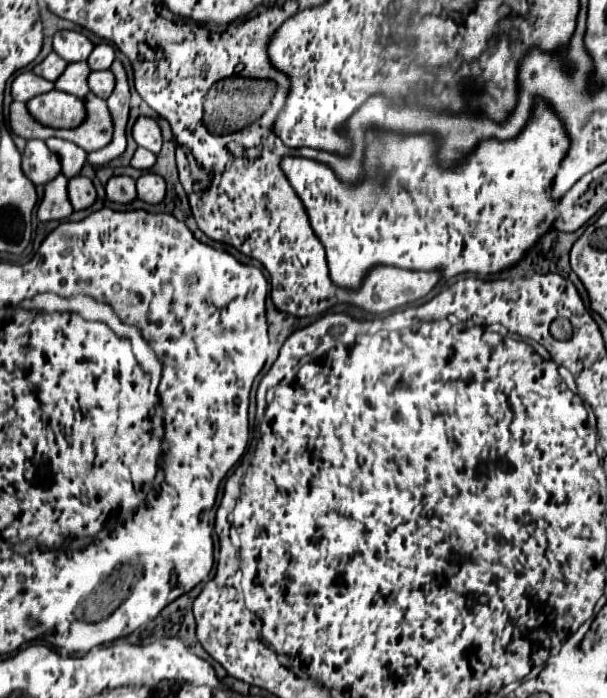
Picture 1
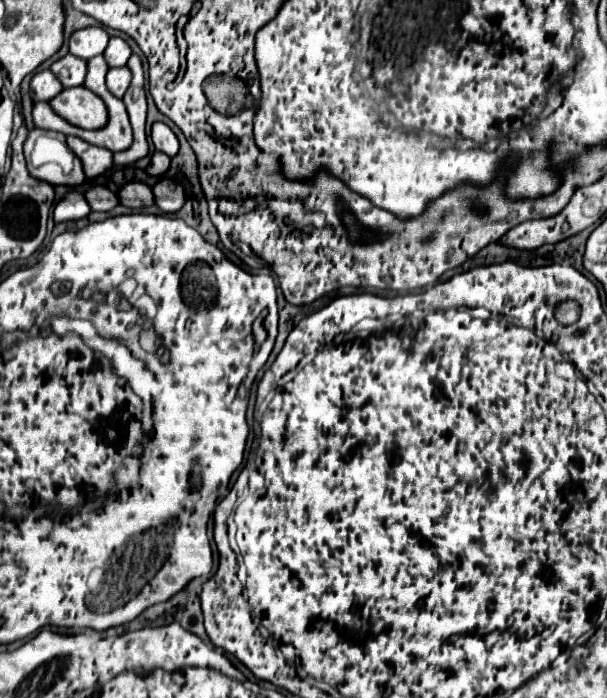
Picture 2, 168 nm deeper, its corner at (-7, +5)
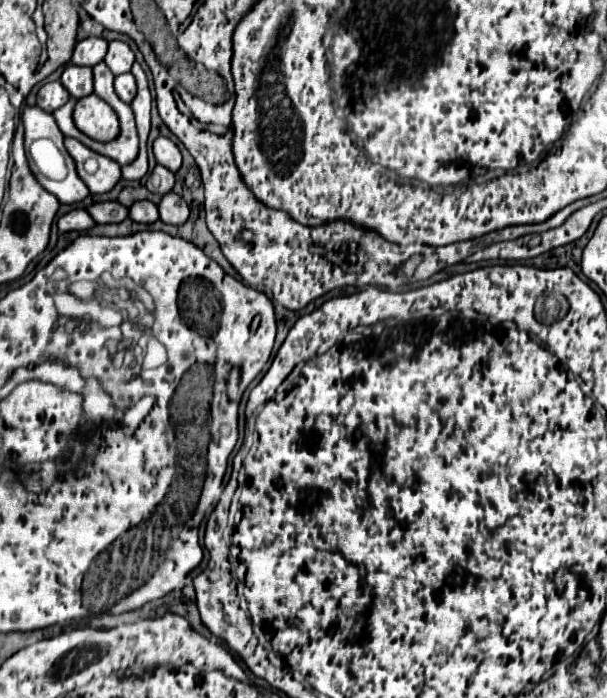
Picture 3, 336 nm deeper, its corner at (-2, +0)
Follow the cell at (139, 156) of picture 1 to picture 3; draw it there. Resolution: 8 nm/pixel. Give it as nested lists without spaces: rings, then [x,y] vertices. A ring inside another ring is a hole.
[[[156,165],[154,171],[152,171],[152,175],[148,177],[146,187],[148,187],[150,193],[166,195],[166,193],[172,191],[174,181],[176,181],[176,179],[174,179],[174,173],[170,173],[170,171],[168,171],[166,167],[162,167],[162,165]]]

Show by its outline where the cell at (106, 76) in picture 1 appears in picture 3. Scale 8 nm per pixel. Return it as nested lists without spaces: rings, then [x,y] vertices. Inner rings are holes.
[[[124,73],[124,75],[118,75],[114,79],[114,89],[118,93],[118,97],[124,101],[124,103],[132,103],[132,99],[136,97],[136,79],[132,73]]]

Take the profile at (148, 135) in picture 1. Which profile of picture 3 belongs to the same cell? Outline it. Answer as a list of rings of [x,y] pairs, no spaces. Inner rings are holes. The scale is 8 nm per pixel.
[[[158,137],[154,141],[154,157],[160,165],[170,169],[172,173],[176,173],[182,165],[182,155],[180,155],[178,147],[168,137]]]

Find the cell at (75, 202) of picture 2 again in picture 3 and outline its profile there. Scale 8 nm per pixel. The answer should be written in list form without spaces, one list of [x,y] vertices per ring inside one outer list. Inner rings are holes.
[[[72,209],[70,213],[66,213],[64,217],[58,219],[58,229],[62,233],[68,233],[68,231],[88,231],[94,225],[96,225],[94,219],[84,209]]]

